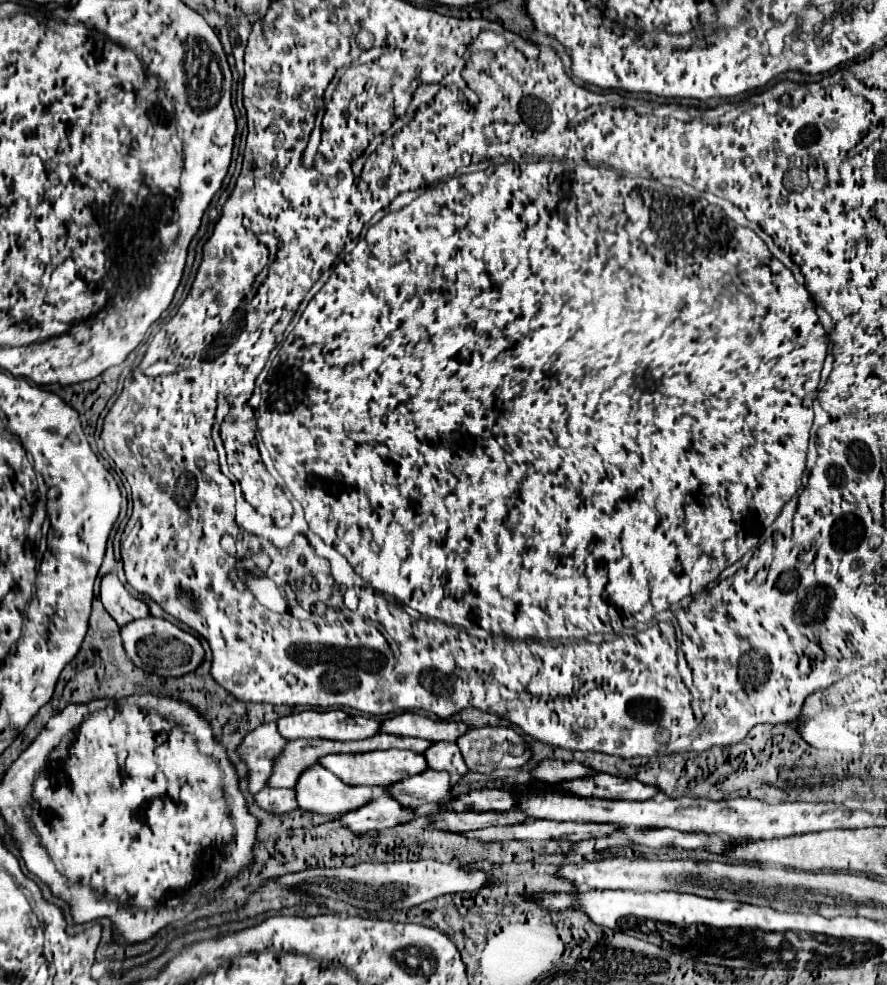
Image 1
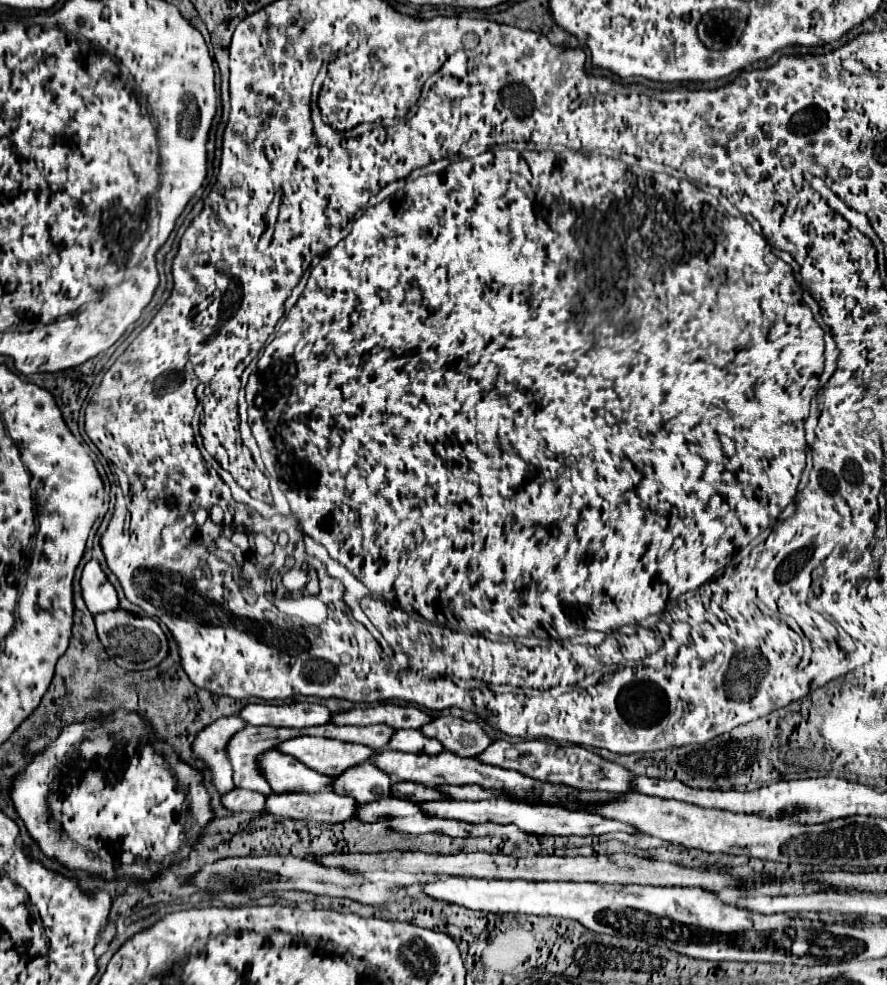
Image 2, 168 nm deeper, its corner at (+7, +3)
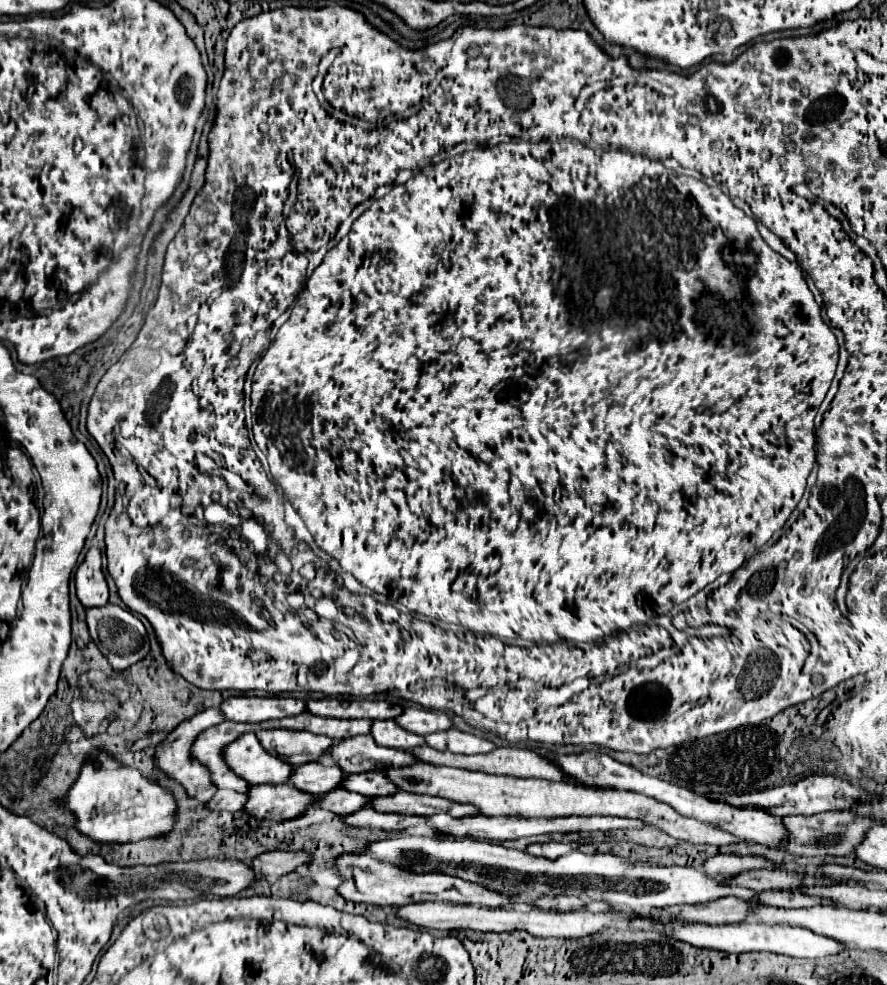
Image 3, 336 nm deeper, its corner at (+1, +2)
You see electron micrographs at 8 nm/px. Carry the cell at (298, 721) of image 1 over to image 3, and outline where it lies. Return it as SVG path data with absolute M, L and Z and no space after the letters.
M239 696L229 698L221 704L221 712L227 720L233 722L265 722L279 720L287 716L299 716L307 712L307 702L295 698L255 698L255 696Z

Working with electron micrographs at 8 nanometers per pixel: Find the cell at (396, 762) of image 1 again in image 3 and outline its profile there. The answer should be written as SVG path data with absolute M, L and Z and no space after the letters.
M283 728L257 732L257 738L267 752L295 766L321 762L331 752L331 748L337 744L337 740L329 736L315 736L311 732L283 730Z

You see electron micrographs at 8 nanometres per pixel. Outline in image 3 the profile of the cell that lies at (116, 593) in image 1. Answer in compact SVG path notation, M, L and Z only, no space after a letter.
M91 548L85 562L77 568L75 588L85 608L101 608L109 602L109 586L101 570L101 554L97 548Z

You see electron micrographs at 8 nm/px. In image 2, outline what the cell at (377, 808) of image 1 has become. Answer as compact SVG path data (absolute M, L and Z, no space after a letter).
M333 791L309 793L271 793L265 799L265 813L289 819L305 819L317 823L341 823L353 817L355 799L337 795Z

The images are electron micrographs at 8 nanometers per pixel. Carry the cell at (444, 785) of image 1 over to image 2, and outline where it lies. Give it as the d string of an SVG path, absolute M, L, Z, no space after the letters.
M361 763L359 767L349 767L345 775L333 777L333 791L349 795L359 803L377 801L391 795L391 777L371 763Z

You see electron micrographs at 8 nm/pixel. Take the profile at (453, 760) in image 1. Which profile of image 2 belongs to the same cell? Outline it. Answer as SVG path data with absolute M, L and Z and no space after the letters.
M393 731L393 739L389 739L389 749L405 751L405 753L427 753L437 755L443 751L443 745L437 739L425 737L421 731Z

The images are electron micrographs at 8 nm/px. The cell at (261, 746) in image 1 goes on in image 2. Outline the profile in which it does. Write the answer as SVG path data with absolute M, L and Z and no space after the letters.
M237 715L219 717L217 721L209 723L205 729L201 729L195 735L195 741L191 745L193 757L203 761L207 765L207 771L211 775L211 783L215 789L223 795L233 789L233 771L229 765L229 759L225 755L225 745L231 739L233 733L237 733L245 723Z

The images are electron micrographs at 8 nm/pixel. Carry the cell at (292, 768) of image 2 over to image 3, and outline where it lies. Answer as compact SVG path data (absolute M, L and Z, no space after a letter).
M243 734L225 756L231 770L251 784L285 784L295 772L295 766L265 752L255 734Z

